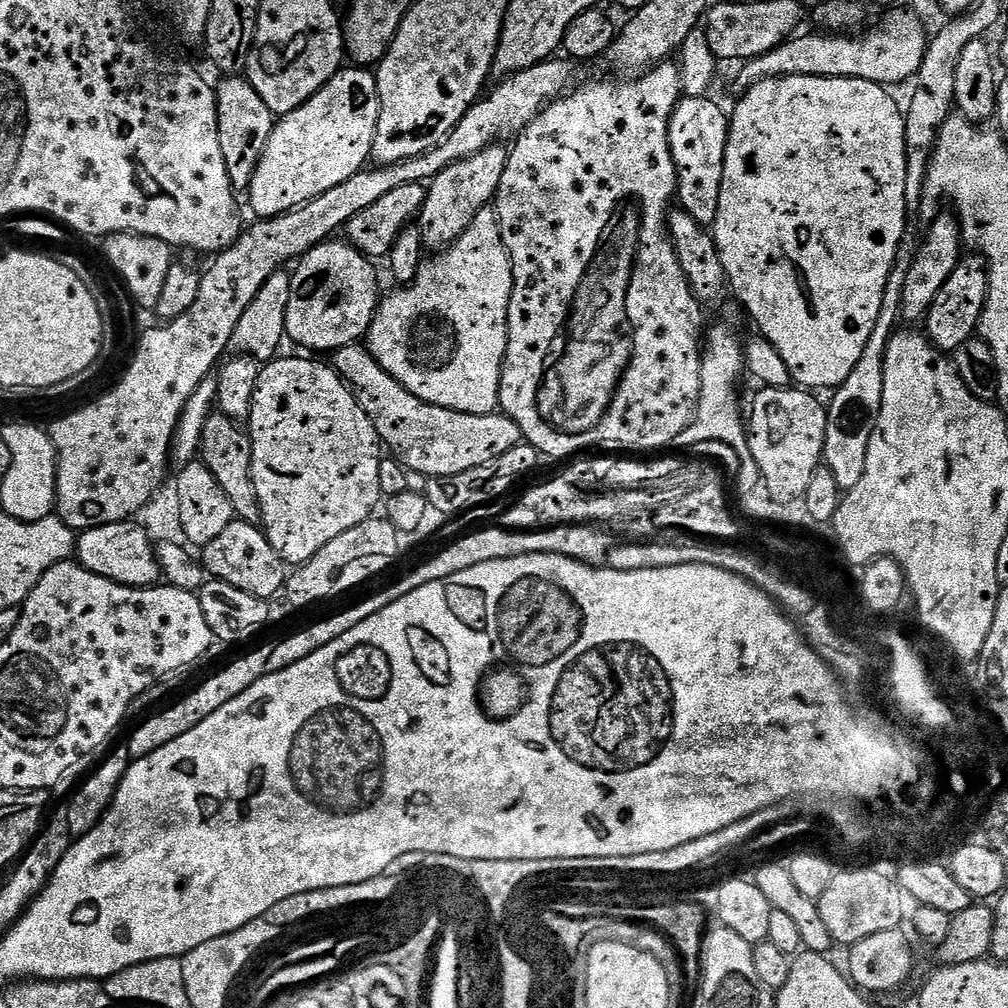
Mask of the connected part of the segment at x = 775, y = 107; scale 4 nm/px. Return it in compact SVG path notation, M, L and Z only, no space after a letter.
M779 76L747 89L736 109L730 112L718 218L710 225L710 231L720 251L727 283L760 327L757 328L759 335L782 354L786 366L790 366L793 381L805 390L835 390L850 378L850 370L858 366L858 358L862 358L862 350L866 350L866 342L870 342L870 334L881 313L887 278L892 273L900 244L906 239L904 231L910 219L906 202L906 126L901 105L899 108L888 92L891 91L883 84L841 76Z

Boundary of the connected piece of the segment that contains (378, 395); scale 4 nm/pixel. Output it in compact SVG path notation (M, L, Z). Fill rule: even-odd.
M363 343L347 344L336 349L330 356L331 367L339 372L345 384L352 389L357 402L362 410L370 418L374 430L380 435L381 441L393 448L395 455L399 457L409 473L416 472L421 478L429 476L445 476L446 474L462 474L462 470L474 470L474 466L482 466L502 454L506 450L514 450L514 446L522 443L518 422L503 412L497 410L490 414L466 414L458 410L450 410L442 406L434 406L406 390L402 382L396 379L384 369L372 357L372 351Z

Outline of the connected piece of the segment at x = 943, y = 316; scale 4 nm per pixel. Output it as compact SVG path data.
M979 254L968 255L961 258L958 266L954 266L954 274L950 274L950 278L946 278L946 286L938 290L938 298L934 298L926 317L928 339L945 354L955 353L956 348L962 346L962 342L977 335L982 310L986 306L990 271L988 262Z

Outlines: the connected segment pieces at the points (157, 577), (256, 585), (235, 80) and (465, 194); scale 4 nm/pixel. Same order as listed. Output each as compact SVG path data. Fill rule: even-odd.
M133 519L85 529L77 537L74 556L86 570L131 588L151 588L162 580L156 544Z
M243 518L233 520L226 530L222 530L222 534L218 534L218 538L214 538L214 542L203 545L202 552L204 571L209 577L230 582L230 586L238 586L238 590L246 590L266 601L271 601L272 596L285 591L284 559L278 550L274 550L274 546L270 546L267 536L255 523Z
M228 74L216 88L216 105L218 106L220 141L222 156L226 158L226 170L230 174L232 187L248 190L255 178L255 170L263 158L267 143L276 125L270 106L258 98L258 90L243 75Z
M503 143L492 144L470 158L462 158L442 170L427 185L424 204L420 207L418 227L425 245L432 250L443 250L461 236L478 218L483 208L496 199L496 191L506 170L509 149Z

